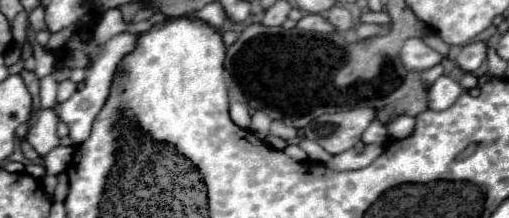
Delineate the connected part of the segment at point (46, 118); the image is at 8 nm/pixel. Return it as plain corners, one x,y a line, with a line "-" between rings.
40,110
38,122
28,130
28,140
34,146
34,150
40,154
40,158
44,158
52,148
60,146
56,124
58,116
54,114
54,110

